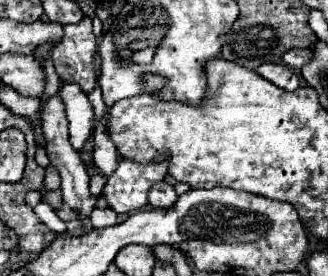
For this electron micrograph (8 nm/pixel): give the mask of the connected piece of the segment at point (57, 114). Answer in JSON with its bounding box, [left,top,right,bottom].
[42,93,96,217]

